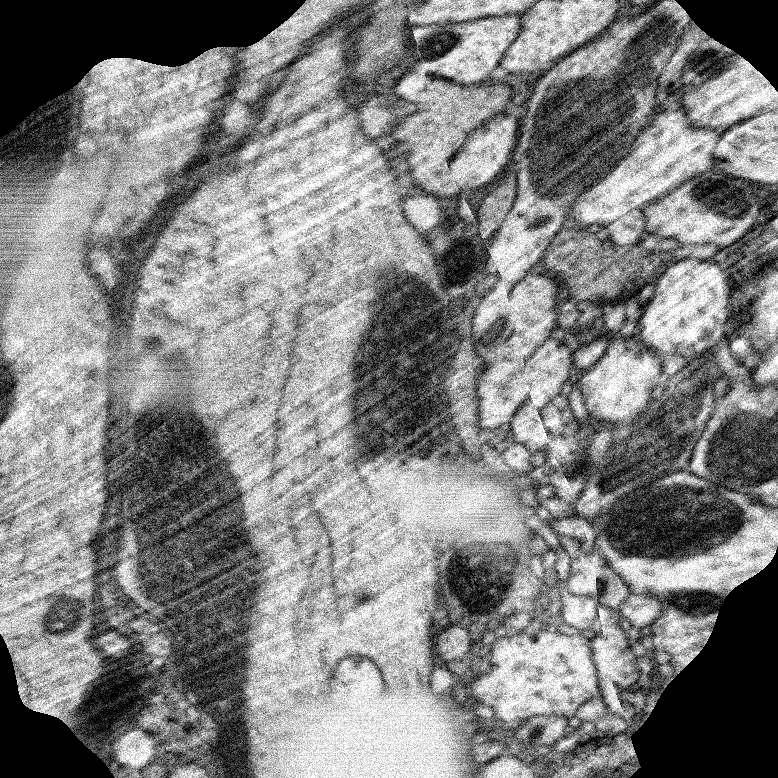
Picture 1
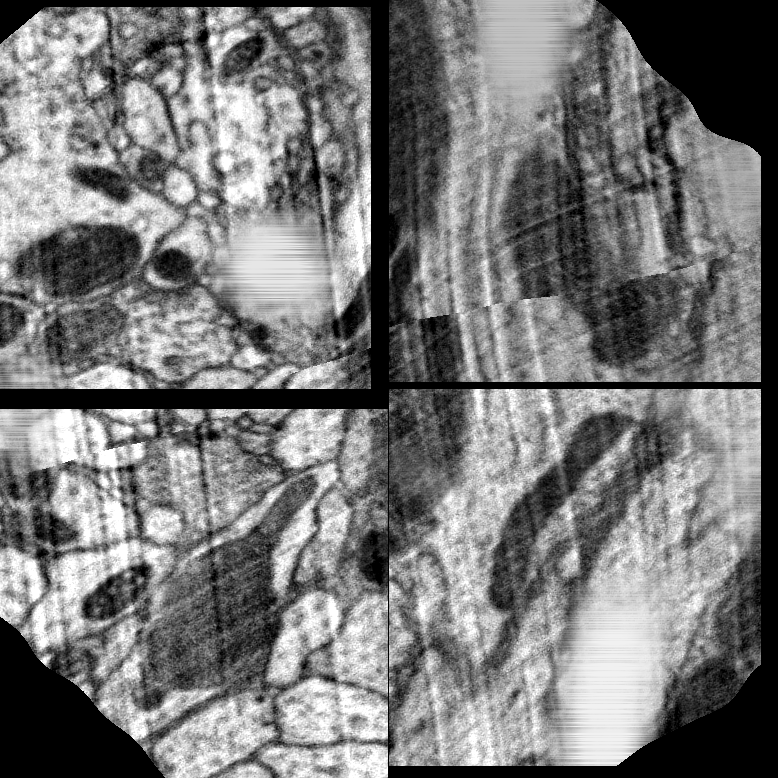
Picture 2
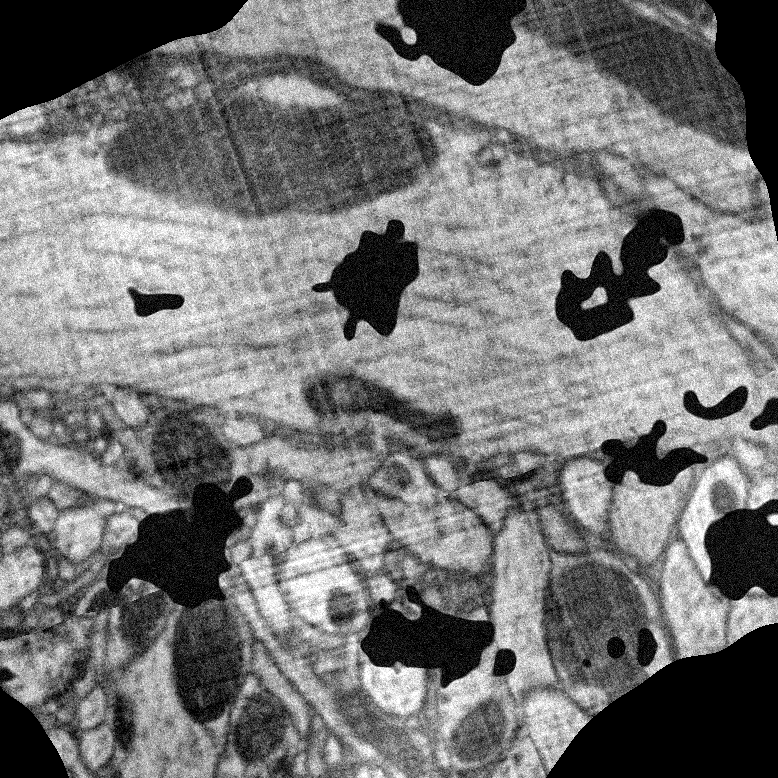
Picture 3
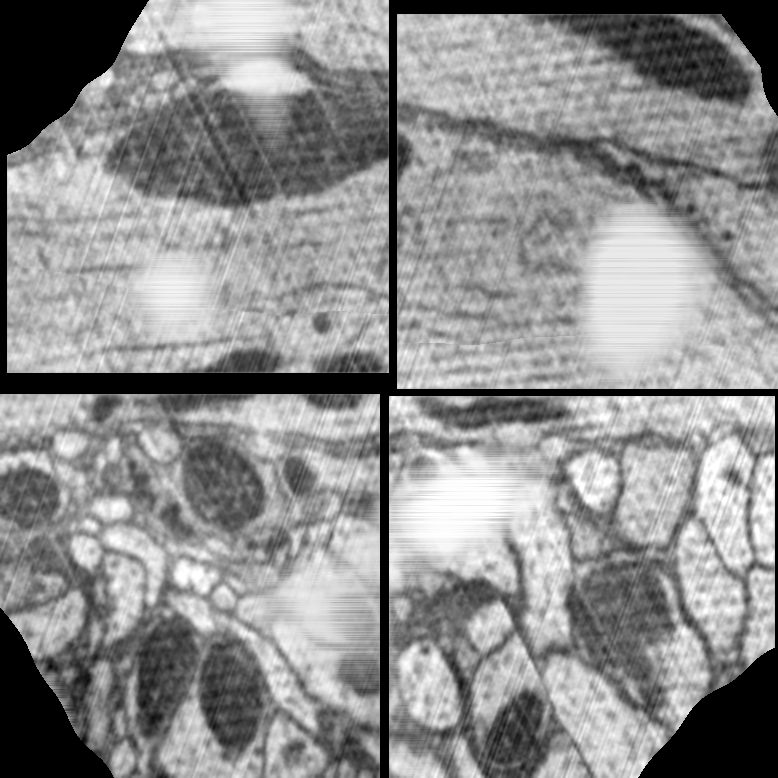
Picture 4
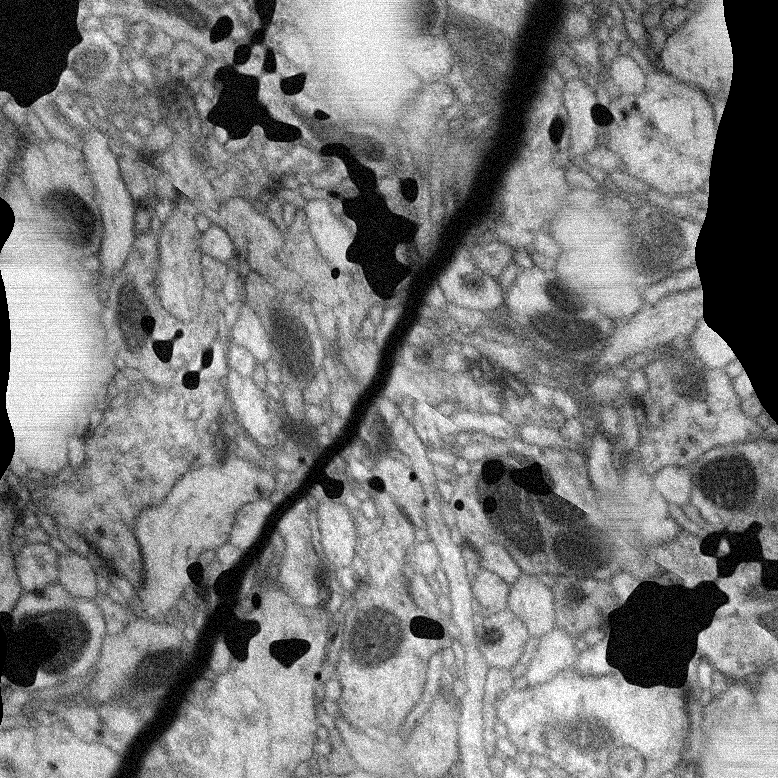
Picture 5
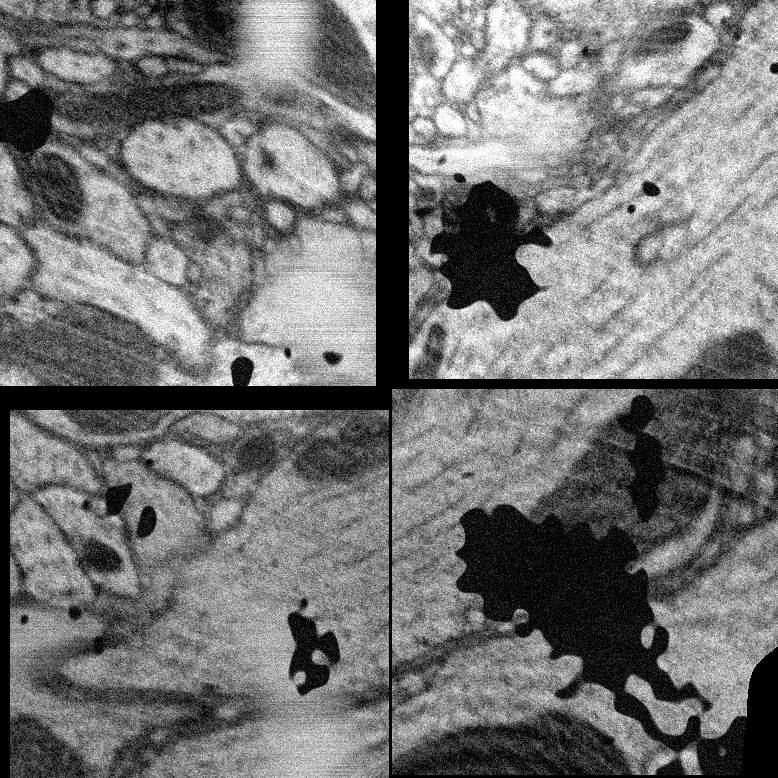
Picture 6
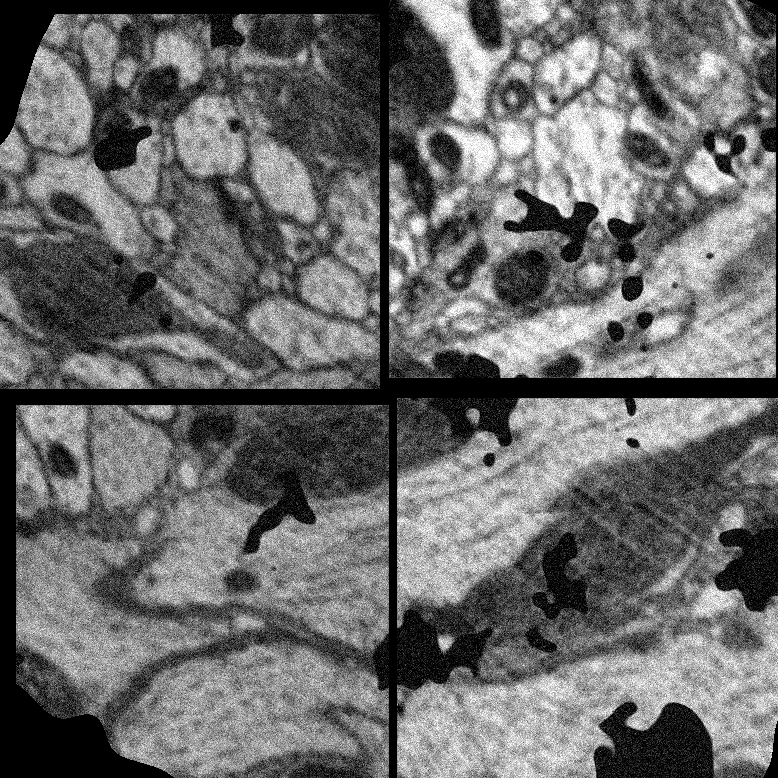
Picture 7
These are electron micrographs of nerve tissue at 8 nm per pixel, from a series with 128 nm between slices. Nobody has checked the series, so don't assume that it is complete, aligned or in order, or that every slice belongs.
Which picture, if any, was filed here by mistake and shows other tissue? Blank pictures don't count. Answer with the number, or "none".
5

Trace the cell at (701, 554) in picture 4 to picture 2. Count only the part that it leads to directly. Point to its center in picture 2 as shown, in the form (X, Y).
(219, 733)

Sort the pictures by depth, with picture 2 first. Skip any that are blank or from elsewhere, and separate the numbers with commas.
2, 7, 1, 6, 3, 4

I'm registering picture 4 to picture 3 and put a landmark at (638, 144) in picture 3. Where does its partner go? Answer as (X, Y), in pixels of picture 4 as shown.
(615, 119)

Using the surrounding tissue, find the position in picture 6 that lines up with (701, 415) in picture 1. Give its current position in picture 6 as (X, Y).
(234, 71)

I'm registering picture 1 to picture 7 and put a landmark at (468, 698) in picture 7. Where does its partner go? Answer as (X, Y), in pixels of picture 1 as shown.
(91, 403)

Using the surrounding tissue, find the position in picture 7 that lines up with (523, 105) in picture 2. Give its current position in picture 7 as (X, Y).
(704, 437)

